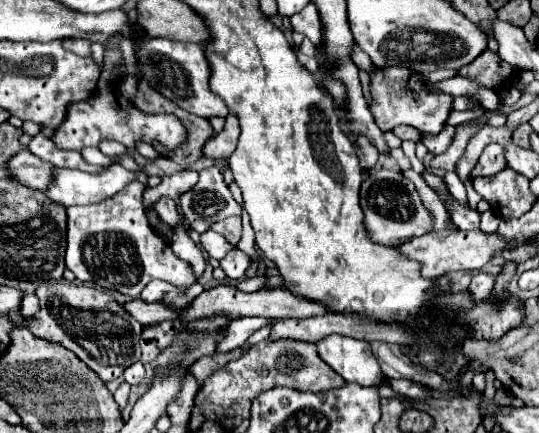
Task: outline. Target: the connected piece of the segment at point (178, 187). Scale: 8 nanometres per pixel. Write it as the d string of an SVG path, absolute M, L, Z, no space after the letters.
M186 169L182 173L174 173L174 175L166 175L160 185L156 187L150 187L144 191L144 207L146 209L152 209L156 205L158 199L162 197L170 197L170 199L176 199L180 197L182 193L186 193L188 189L192 189L198 181L198 173L192 171L192 169Z

